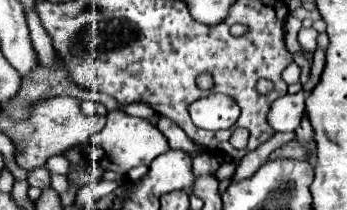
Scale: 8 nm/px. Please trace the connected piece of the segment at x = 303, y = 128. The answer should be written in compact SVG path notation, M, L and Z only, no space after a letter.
M307 112L303 116L303 122L301 122L299 130L295 130L295 138L299 138L299 142L283 144L279 150L275 150L269 156L269 160L295 158L295 160L313 160L315 162L315 140L313 140L311 122L307 122Z

